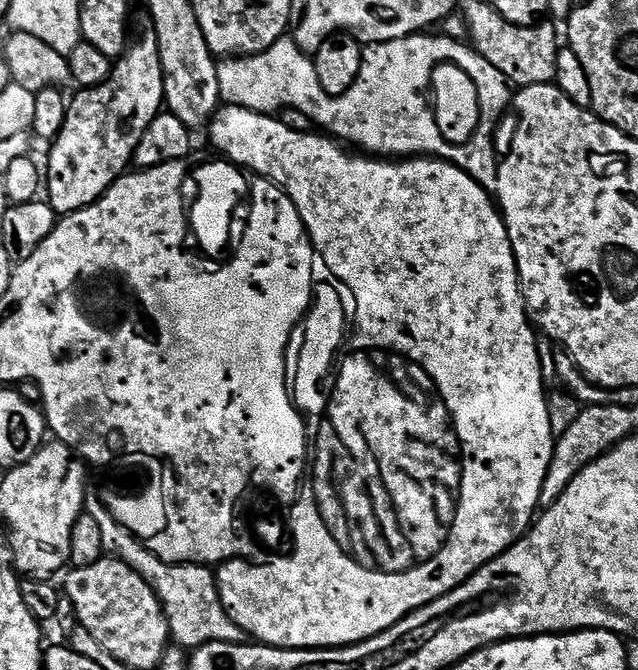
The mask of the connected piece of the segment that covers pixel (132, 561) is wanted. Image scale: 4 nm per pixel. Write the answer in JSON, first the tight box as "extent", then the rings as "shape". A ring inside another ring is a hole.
{"extent":[86,495,246,650],"shape":[[[89,495],[87,497],[86,515],[94,518],[94,522],[98,522],[98,527],[102,529],[102,546],[105,553],[109,557],[116,556],[112,558],[123,564],[125,569],[135,572],[143,583],[151,586],[152,592],[160,602],[162,620],[168,626],[170,640],[173,645],[185,650],[195,650],[203,644],[209,644],[210,642],[226,642],[227,644],[245,643],[246,637],[244,631],[226,614],[220,602],[220,592],[216,589],[216,577],[211,567],[199,564],[167,564],[162,558],[150,554],[150,550],[146,550],[144,541],[138,540],[133,532],[126,530],[126,526],[118,523],[112,517],[112,512],[109,510],[107,503],[103,499],[99,500],[96,496]]]}

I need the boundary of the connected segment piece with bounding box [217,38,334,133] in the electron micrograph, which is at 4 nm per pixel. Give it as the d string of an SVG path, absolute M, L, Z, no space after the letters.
M290 38L274 42L274 46L252 56L225 59L217 72L220 99L225 105L233 104L265 114L280 114L283 108L293 108L306 119L313 120L317 129L325 133L334 130L334 108L326 108L326 92L318 82L313 57L301 52Z

